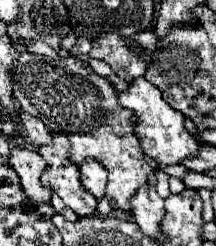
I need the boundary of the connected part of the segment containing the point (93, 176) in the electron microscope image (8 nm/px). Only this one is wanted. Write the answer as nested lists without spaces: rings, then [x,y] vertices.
[[[86,159],[80,171],[82,171],[82,185],[86,187],[86,191],[90,191],[96,199],[102,199],[106,189],[106,169],[100,165],[100,161]]]

